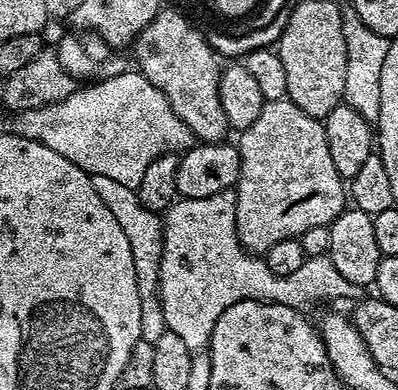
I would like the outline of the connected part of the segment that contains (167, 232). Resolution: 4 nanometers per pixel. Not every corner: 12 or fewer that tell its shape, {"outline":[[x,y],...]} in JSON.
{"outline":[[236,195],[162,217],[167,330],[205,350],[239,301],[361,296],[327,256],[275,277],[240,244]]}

